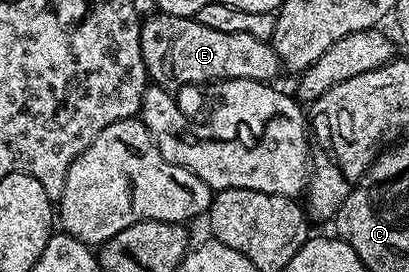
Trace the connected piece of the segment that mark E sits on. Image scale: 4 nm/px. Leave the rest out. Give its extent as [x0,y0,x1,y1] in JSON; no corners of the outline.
[168,18,278,84]

